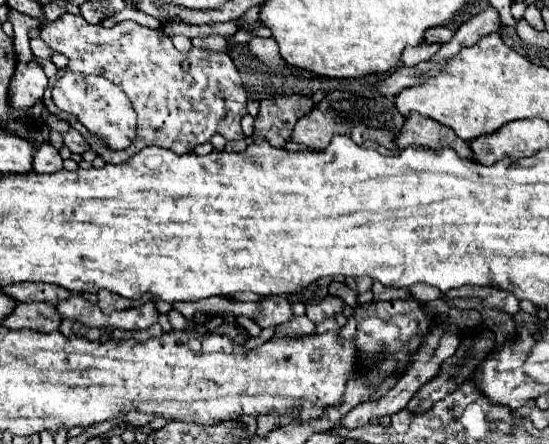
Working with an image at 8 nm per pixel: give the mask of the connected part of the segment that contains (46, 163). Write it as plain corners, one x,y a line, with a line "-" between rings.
42,144
34,150
32,156
32,168
40,174
52,174
62,170
62,158
58,154
58,150
52,144

